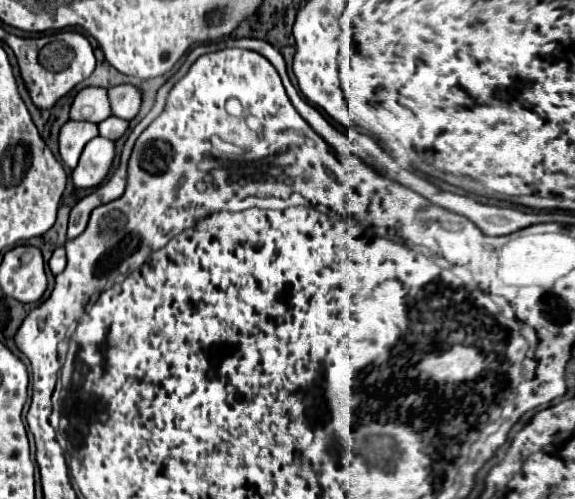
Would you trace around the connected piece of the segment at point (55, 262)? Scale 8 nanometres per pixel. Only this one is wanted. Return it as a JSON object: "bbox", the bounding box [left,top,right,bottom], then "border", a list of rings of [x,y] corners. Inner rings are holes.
{"bbox":[49,247,65,275],"border":[[[63,247],[53,251],[53,255],[49,259],[49,267],[51,267],[53,275],[59,275],[65,269],[65,251],[63,251]]]}

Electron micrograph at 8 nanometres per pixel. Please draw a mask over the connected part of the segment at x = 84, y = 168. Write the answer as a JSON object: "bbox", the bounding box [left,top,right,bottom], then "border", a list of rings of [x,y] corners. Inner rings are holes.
{"bbox":[71,137,115,189],"border":[[[105,137],[91,139],[81,153],[79,165],[71,173],[73,185],[81,187],[81,189],[97,187],[107,177],[113,157],[115,157],[113,141],[107,141]]]}

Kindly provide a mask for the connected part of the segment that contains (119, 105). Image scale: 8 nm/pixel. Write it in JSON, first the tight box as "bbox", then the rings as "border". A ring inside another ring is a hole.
{"bbox":[109,85,141,121],"border":[[[117,85],[109,89],[109,103],[115,117],[131,121],[141,107],[141,93],[133,85]]]}

